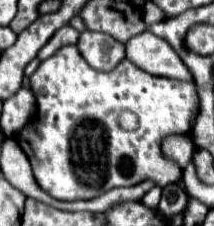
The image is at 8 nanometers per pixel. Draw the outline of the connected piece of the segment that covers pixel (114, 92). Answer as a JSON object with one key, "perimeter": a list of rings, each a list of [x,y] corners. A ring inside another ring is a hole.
{"perimeter":[[[68,45],[40,63],[36,73],[30,77],[30,87],[36,95],[38,111],[32,123],[28,123],[28,127],[20,131],[16,139],[32,163],[32,171],[38,185],[54,199],[94,199],[114,187],[136,185],[146,179],[160,179],[160,187],[164,187],[182,177],[182,169],[174,167],[172,161],[162,157],[160,139],[170,133],[188,133],[194,111],[198,109],[198,95],[194,83],[152,77],[128,59],[122,59],[120,65],[116,65],[112,71],[102,73],[86,63],[76,45]],[[124,111],[130,111],[142,119],[138,123],[138,129],[126,131],[120,127],[118,119]]]}

